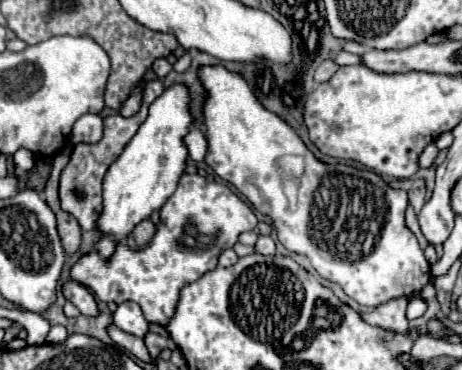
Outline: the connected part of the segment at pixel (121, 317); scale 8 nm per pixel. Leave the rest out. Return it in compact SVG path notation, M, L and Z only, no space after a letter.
M122 302L114 312L114 324L120 330L140 338L148 334L148 320L142 316L142 310L136 302Z

